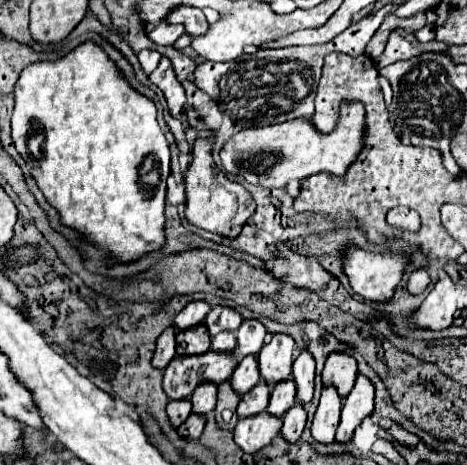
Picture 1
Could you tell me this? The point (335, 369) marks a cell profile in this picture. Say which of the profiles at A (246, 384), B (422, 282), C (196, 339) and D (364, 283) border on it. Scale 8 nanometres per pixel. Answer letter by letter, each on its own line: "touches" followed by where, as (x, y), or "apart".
A: apart
B: apart
C: apart
D: apart

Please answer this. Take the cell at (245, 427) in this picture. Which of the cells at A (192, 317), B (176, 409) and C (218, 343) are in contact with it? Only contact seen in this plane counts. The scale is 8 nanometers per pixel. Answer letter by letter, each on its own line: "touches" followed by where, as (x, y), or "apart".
A: apart
B: apart
C: apart

